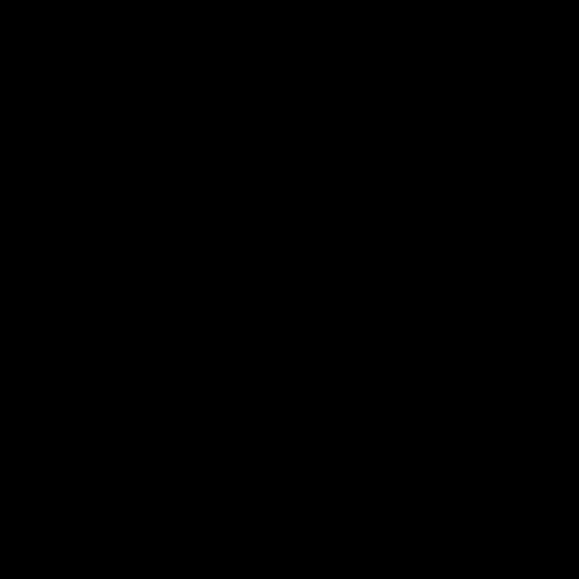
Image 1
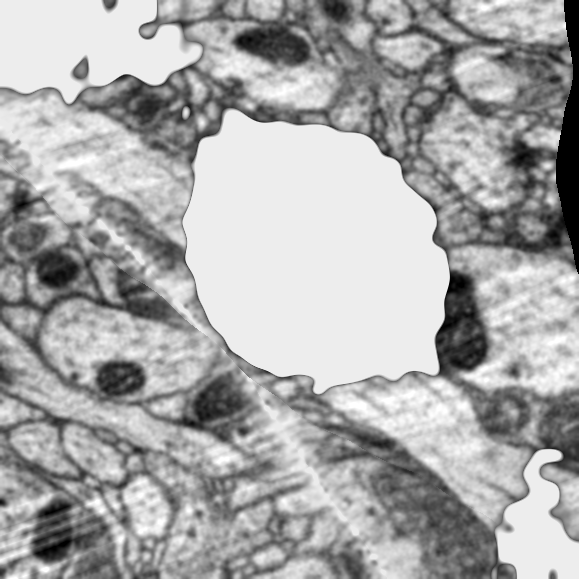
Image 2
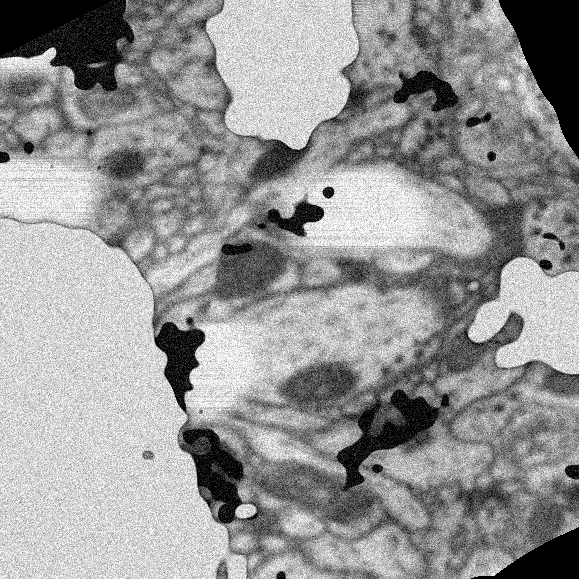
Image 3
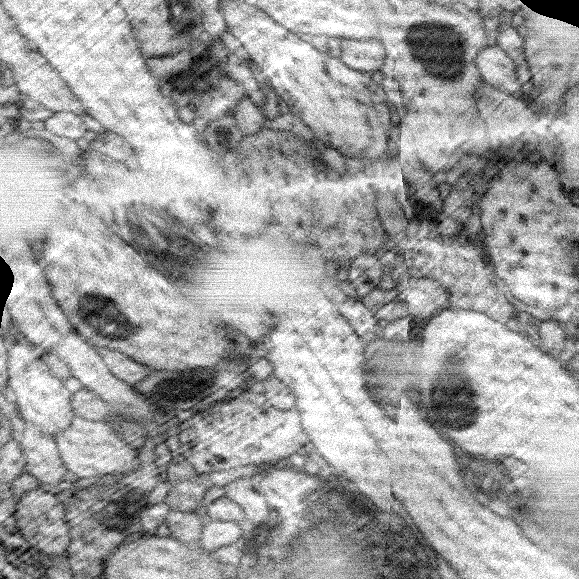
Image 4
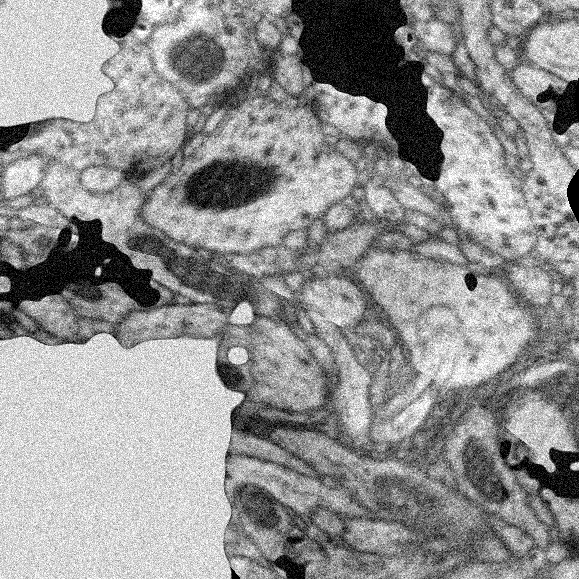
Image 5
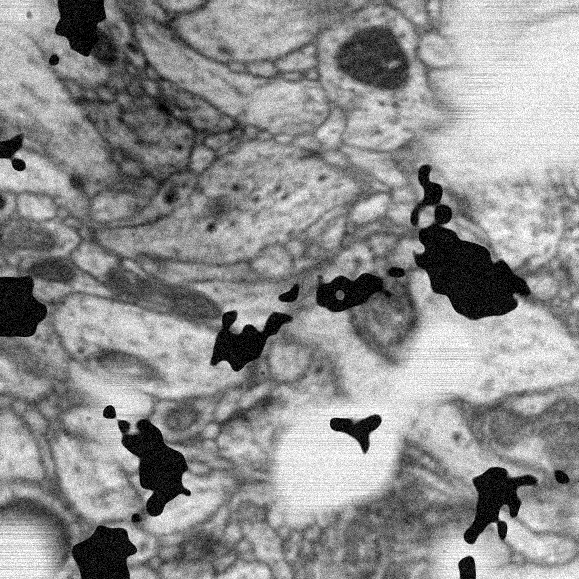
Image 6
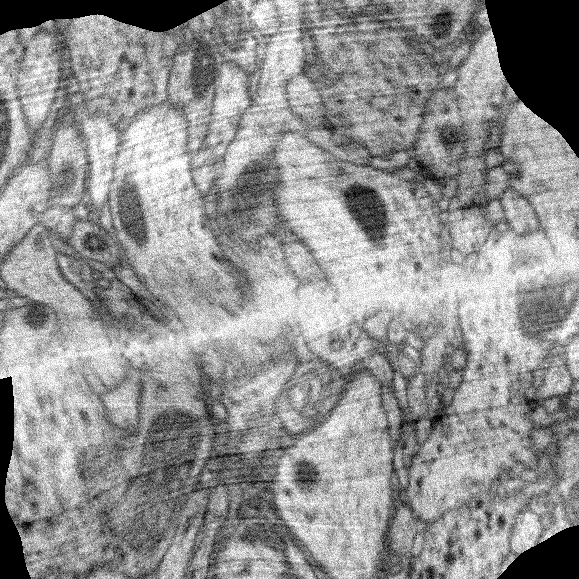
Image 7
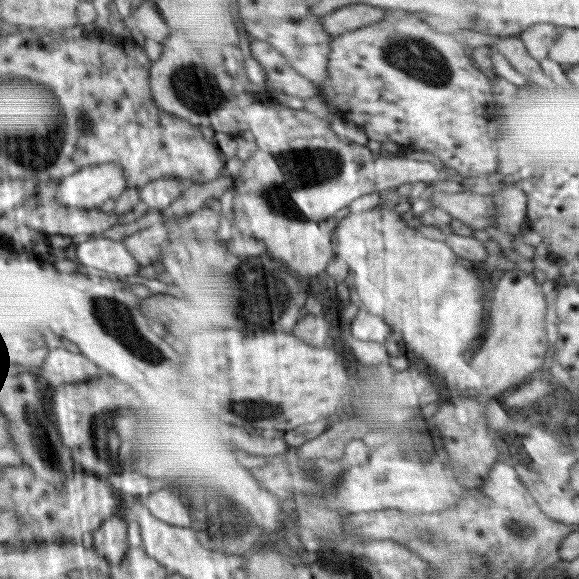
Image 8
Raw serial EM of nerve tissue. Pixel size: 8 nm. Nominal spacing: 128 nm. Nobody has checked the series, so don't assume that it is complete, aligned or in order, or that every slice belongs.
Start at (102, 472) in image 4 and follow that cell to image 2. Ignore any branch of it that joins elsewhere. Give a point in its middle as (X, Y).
(147, 508)

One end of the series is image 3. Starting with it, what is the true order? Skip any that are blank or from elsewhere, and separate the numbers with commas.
3, 8, 5, 7, 6, 4, 2

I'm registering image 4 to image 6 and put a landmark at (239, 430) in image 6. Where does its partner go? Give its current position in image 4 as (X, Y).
(212, 423)

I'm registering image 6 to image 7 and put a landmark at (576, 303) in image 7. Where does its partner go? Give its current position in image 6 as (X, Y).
(404, 43)

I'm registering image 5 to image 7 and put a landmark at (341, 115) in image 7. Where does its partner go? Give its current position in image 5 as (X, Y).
(122, 157)

